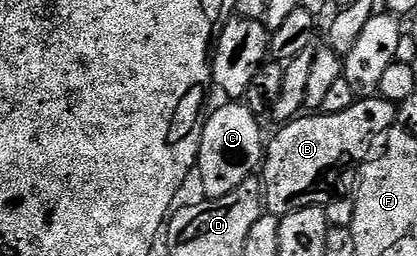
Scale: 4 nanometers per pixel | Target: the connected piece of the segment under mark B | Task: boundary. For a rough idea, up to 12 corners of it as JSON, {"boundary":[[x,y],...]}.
{"boundary":[[356,99],[305,114],[270,139],[266,211],[320,205],[325,172],[365,162],[396,103]]}

